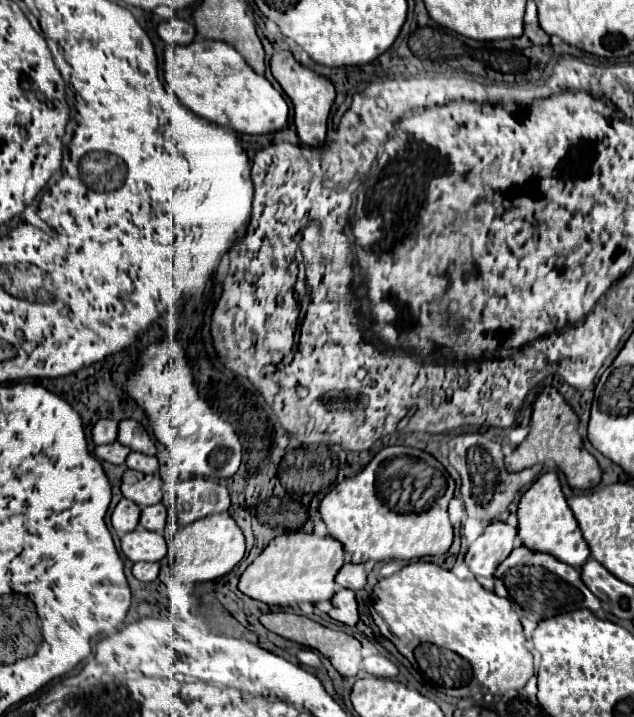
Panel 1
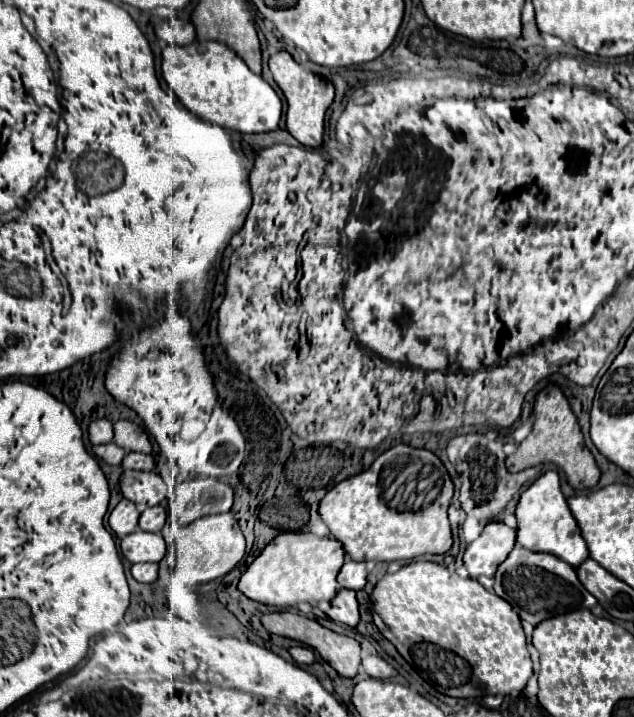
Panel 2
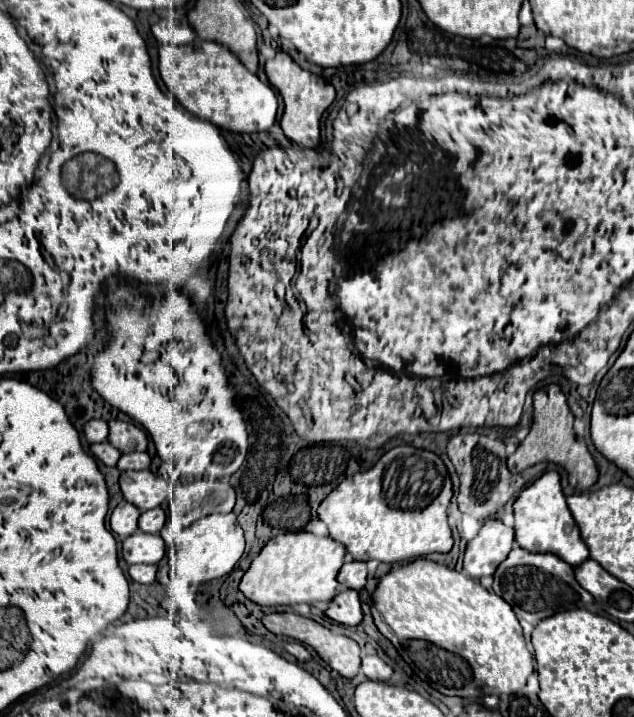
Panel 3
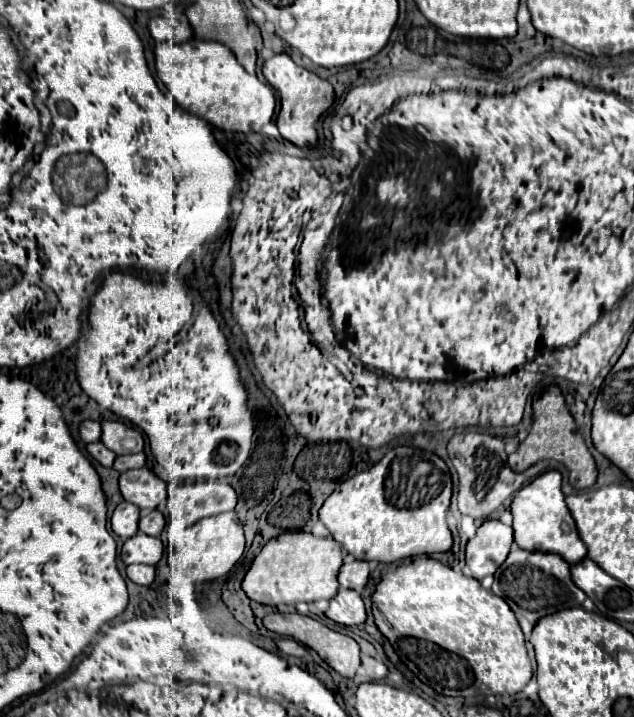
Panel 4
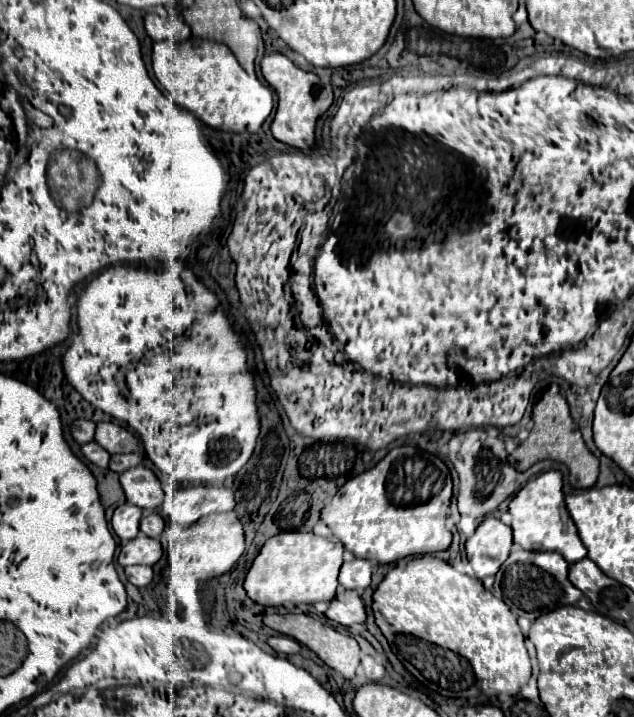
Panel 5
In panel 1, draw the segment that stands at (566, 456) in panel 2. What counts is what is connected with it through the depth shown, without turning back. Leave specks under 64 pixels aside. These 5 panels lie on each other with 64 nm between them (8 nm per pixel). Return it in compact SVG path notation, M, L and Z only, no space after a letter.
M548 386L540 392L532 406L532 428L530 428L530 438L526 438L508 458L506 458L506 468L510 472L524 470L528 466L534 466L542 460L554 460L560 470L564 470L568 484L576 490L590 490L600 484L602 470L596 462L596 458L582 448L582 438L578 434L578 416L574 410L564 402L564 398L558 394L556 388Z

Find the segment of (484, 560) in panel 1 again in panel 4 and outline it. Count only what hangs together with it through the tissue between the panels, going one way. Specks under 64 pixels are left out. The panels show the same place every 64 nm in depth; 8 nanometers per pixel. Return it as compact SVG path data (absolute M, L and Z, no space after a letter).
M486 520L466 544L466 566L476 580L490 576L506 560L514 532L500 520Z

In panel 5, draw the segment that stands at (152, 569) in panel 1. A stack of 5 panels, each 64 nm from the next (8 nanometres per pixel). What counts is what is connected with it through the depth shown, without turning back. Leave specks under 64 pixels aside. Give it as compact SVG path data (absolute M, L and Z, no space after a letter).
M128 566L124 570L128 582L134 586L148 586L152 582L152 568L150 566Z

